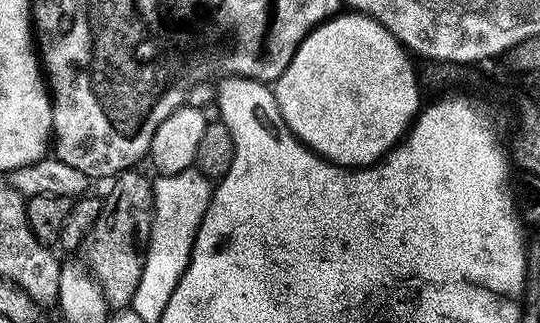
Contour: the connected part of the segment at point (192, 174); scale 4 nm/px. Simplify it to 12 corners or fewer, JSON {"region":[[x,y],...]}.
{"region":[[157,178],[160,307],[191,259],[212,179]]}

